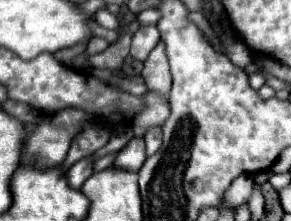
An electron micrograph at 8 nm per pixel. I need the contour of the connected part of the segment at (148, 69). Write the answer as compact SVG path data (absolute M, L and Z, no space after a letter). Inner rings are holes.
M162 40L152 50L148 60L144 62L142 78L144 78L146 86L148 86L148 90L164 92L164 96L168 96L170 86L172 86L172 76L170 76L170 66L168 66L168 58L166 58L166 50L164 50Z

